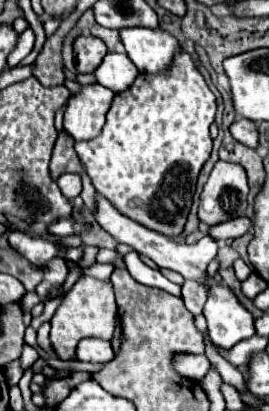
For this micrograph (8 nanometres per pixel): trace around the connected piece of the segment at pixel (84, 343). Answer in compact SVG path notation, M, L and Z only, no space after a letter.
M84 338L76 348L76 360L82 362L108 362L110 360L110 342L100 338Z

